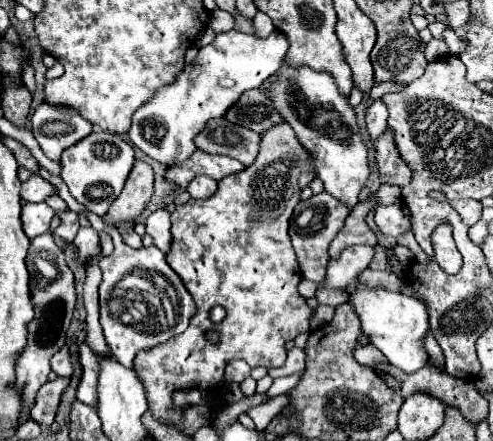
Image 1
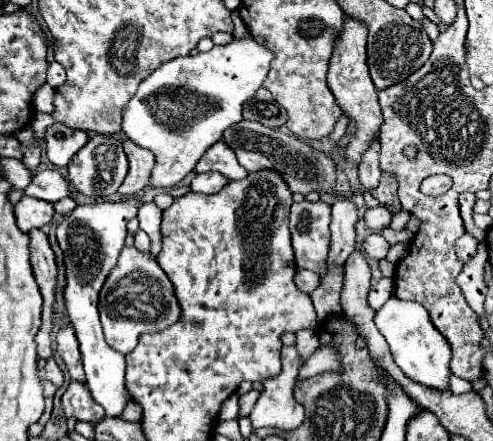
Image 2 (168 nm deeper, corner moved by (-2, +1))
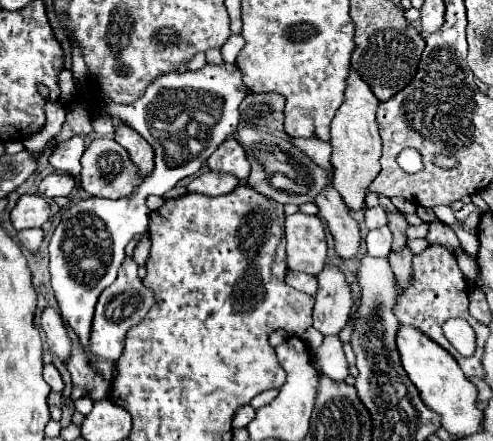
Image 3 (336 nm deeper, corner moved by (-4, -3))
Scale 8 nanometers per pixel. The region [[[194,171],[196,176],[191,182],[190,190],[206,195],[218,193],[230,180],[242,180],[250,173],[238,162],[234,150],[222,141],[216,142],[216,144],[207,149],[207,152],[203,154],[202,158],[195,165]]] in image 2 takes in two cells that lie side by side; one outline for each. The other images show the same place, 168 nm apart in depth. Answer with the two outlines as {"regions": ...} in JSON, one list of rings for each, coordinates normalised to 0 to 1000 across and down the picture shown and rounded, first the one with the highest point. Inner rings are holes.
{"regions":[[[[438,322],[396,374],[398,392],[440,388],[467,408],[491,408],[505,397],[493,376],[483,367],[475,340],[456,322]]],[[[430,388],[398,392],[389,410],[385,420],[389,435],[420,442],[446,435],[460,413],[465,413],[465,406],[440,388]]]]}

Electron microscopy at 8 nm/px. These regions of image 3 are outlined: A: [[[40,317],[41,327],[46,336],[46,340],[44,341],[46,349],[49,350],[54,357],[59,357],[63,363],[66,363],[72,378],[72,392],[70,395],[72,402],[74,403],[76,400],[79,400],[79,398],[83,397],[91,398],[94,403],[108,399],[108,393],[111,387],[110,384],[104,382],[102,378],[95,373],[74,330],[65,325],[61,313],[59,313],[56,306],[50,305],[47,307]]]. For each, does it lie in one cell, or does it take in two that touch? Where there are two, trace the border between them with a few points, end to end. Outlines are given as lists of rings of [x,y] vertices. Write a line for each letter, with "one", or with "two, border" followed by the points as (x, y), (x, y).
A: two, border (68, 328), (67, 333), (71, 340), (71, 351), (66, 362)

